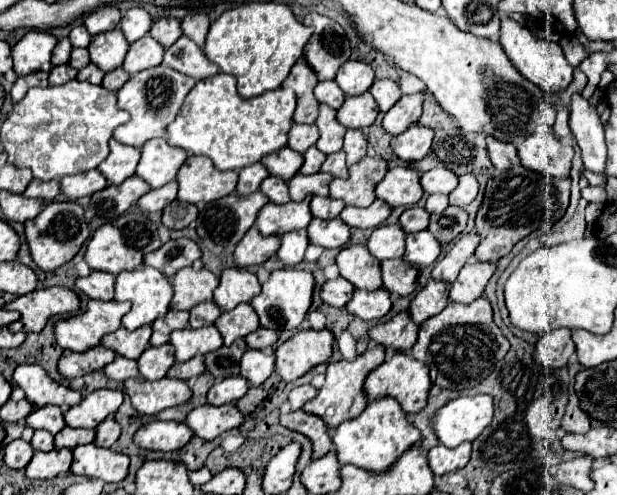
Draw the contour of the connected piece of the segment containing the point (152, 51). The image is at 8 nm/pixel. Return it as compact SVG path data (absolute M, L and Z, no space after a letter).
M146 34L142 40L130 44L130 50L126 54L122 68L128 74L136 74L140 70L158 66L162 62L162 54L164 54L164 48L154 38L150 38L150 34Z

